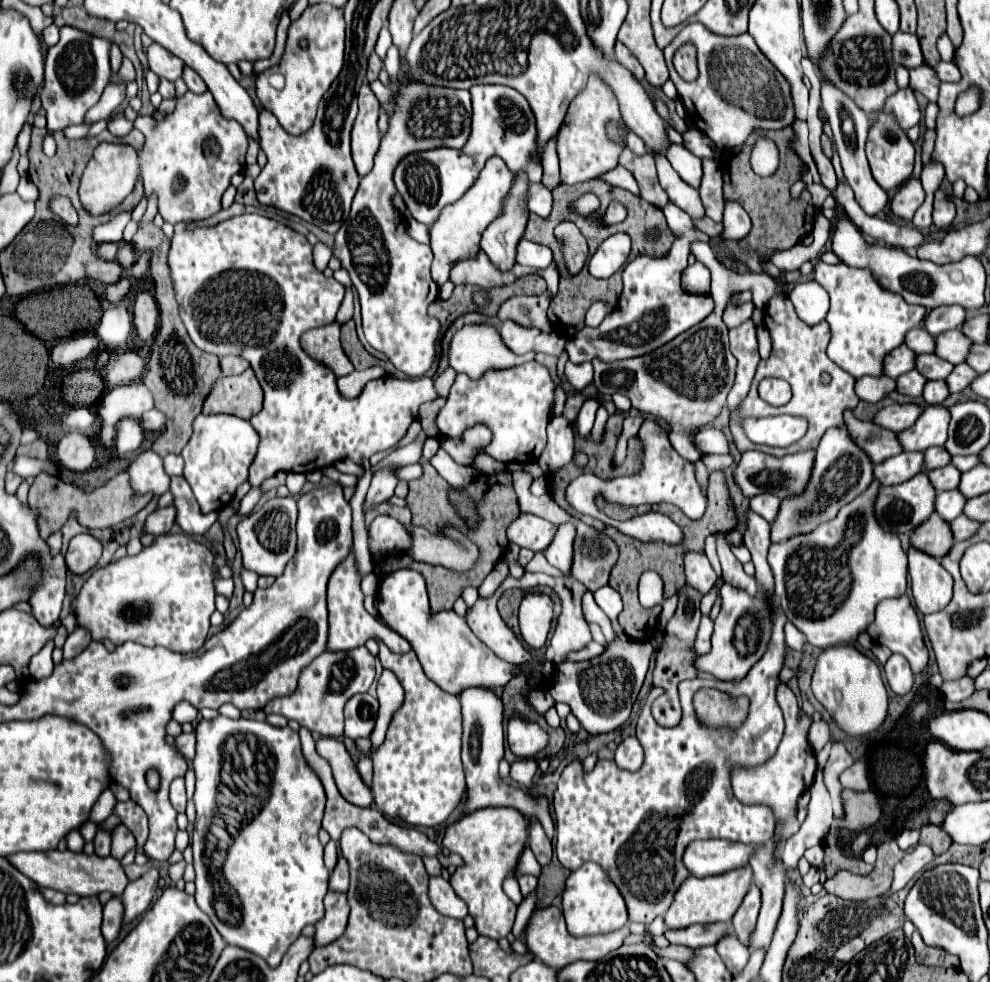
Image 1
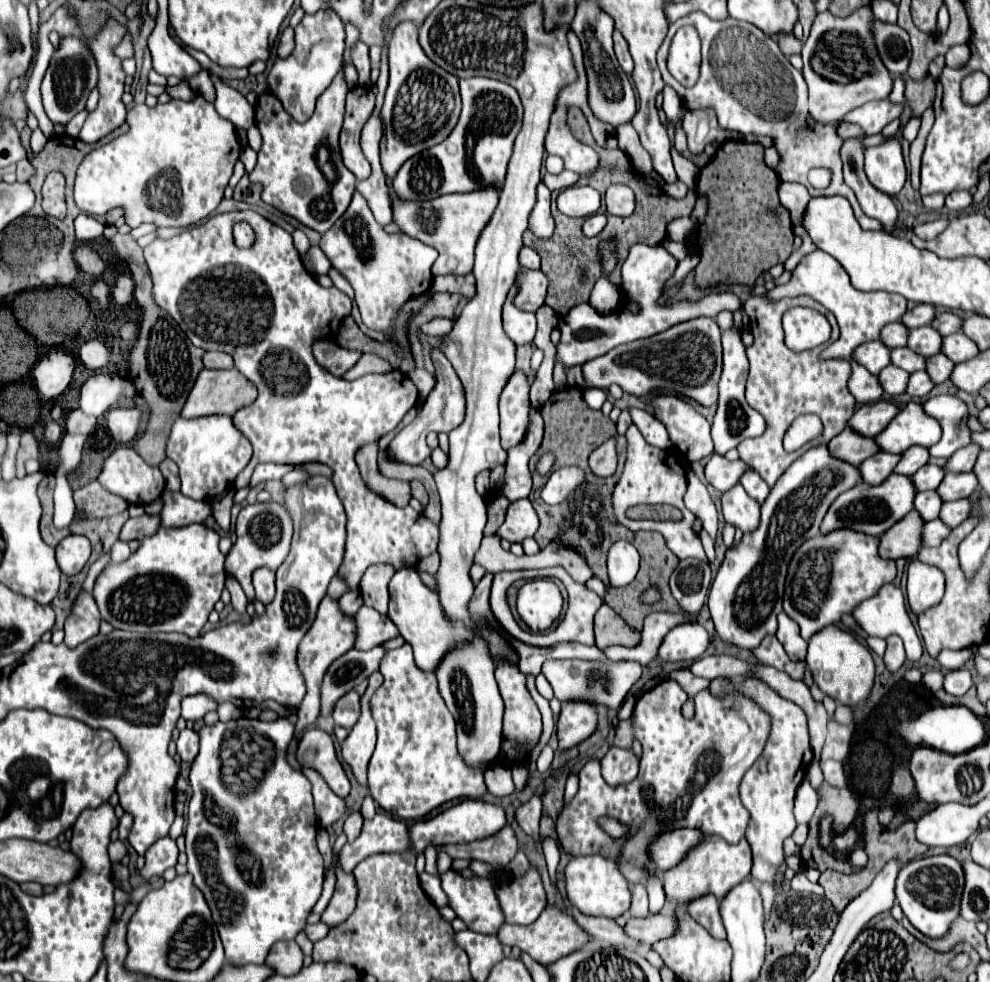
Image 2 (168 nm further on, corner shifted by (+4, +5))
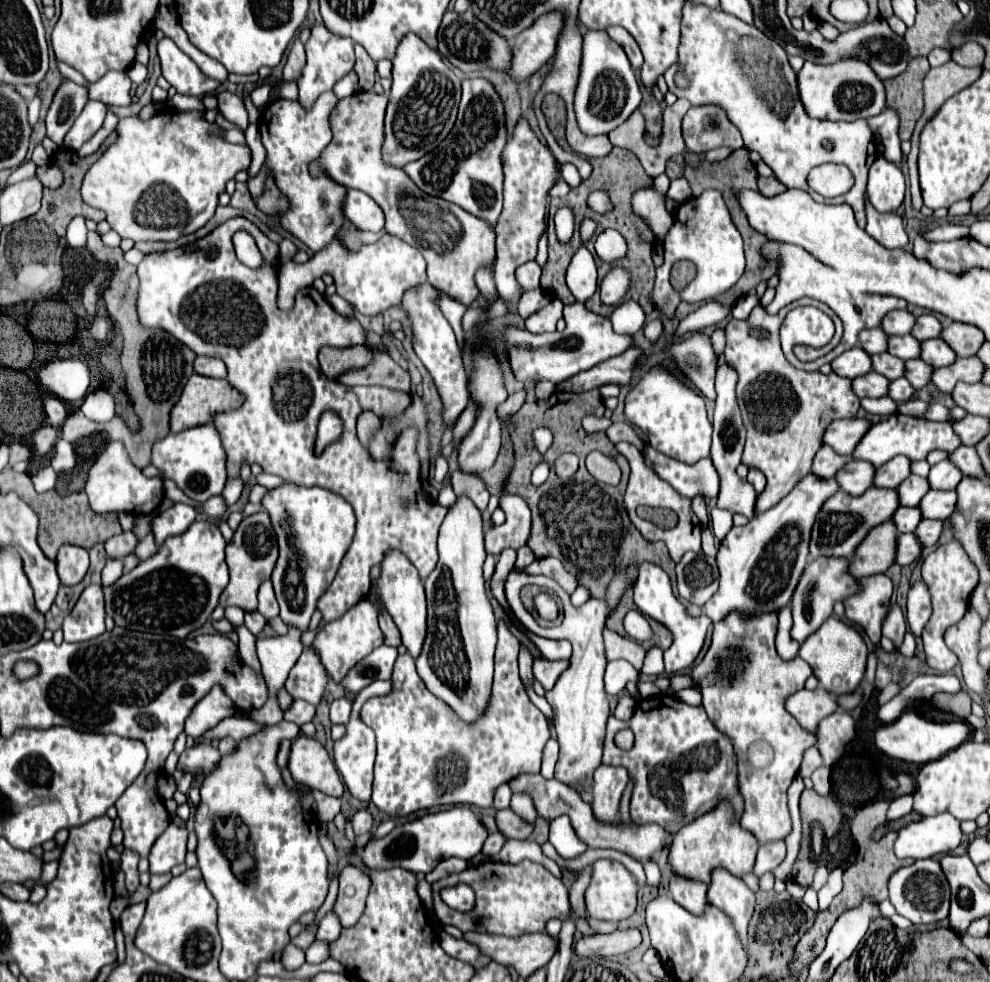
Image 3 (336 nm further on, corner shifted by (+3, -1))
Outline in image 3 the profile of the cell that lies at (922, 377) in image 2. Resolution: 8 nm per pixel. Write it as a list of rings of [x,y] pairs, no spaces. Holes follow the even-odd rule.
[[[897,378],[891,382],[889,398],[893,398],[895,402],[907,402],[913,398],[913,394],[915,394],[915,388],[909,384],[907,378]]]

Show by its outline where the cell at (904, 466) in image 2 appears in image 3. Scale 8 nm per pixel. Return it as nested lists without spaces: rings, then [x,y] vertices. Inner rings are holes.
[[[897,456],[897,458],[889,460],[885,466],[877,468],[875,486],[897,488],[909,474],[911,474],[911,462],[909,462],[909,458]]]

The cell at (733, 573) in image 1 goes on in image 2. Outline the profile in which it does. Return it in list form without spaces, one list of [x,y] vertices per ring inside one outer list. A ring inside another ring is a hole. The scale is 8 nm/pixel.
[[[688,466],[686,468],[686,478],[688,478],[688,490],[684,494],[684,504],[690,512],[696,514],[696,518],[702,522],[704,530],[710,532],[710,536],[716,536],[718,532],[718,510],[714,502],[710,500],[710,494],[706,486],[698,480],[694,470]]]

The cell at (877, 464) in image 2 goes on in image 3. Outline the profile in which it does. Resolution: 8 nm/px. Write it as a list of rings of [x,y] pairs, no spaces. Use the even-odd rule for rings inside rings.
[[[853,460],[843,470],[837,472],[837,482],[841,490],[845,490],[851,496],[861,496],[865,490],[873,486],[873,472],[877,468],[865,460]]]

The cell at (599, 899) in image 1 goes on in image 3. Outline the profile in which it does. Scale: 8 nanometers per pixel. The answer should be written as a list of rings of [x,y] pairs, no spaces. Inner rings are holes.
[[[597,860],[593,878],[585,890],[589,918],[619,922],[629,918],[637,906],[637,884],[621,862]]]

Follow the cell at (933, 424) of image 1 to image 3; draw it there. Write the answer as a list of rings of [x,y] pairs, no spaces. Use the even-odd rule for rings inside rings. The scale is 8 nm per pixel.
[[[893,414],[887,420],[877,422],[869,428],[869,432],[857,444],[853,458],[867,460],[875,466],[883,466],[885,462],[889,462],[897,454],[903,454],[911,460],[925,460],[925,456],[931,450],[939,448],[939,450],[953,452],[953,450],[957,450],[957,446],[961,446],[961,440],[957,438],[957,434],[953,434],[953,428],[949,422],[931,422],[925,418],[911,418],[911,416],[903,416],[903,414]]]

